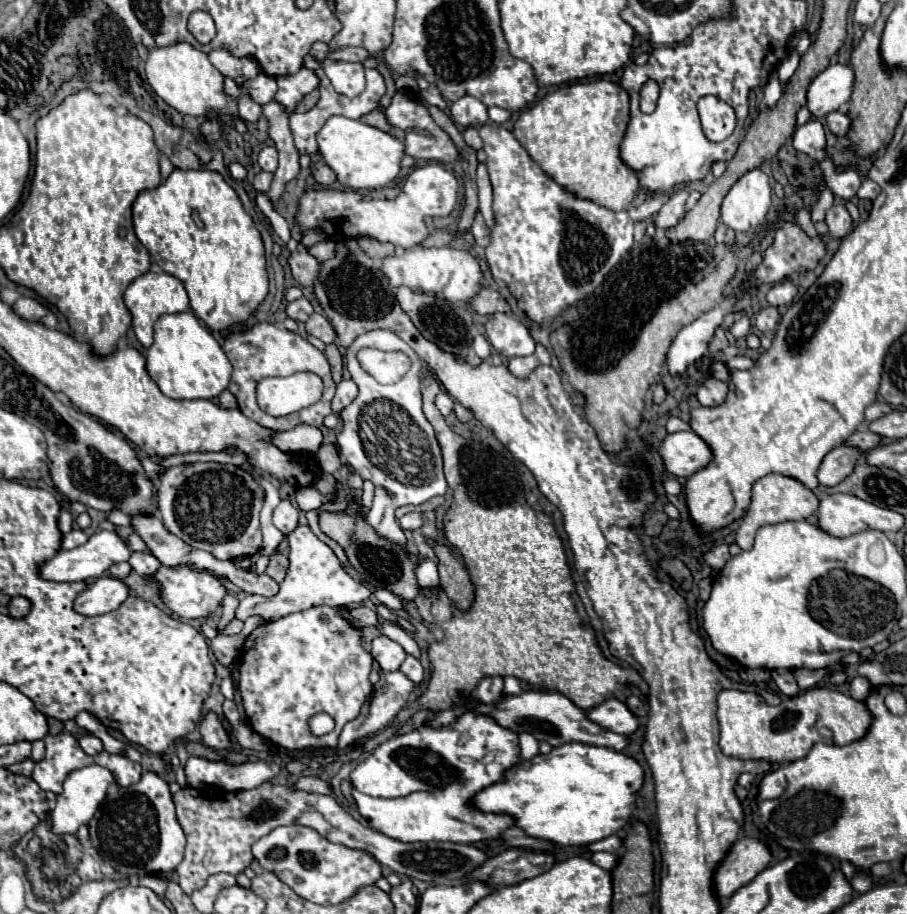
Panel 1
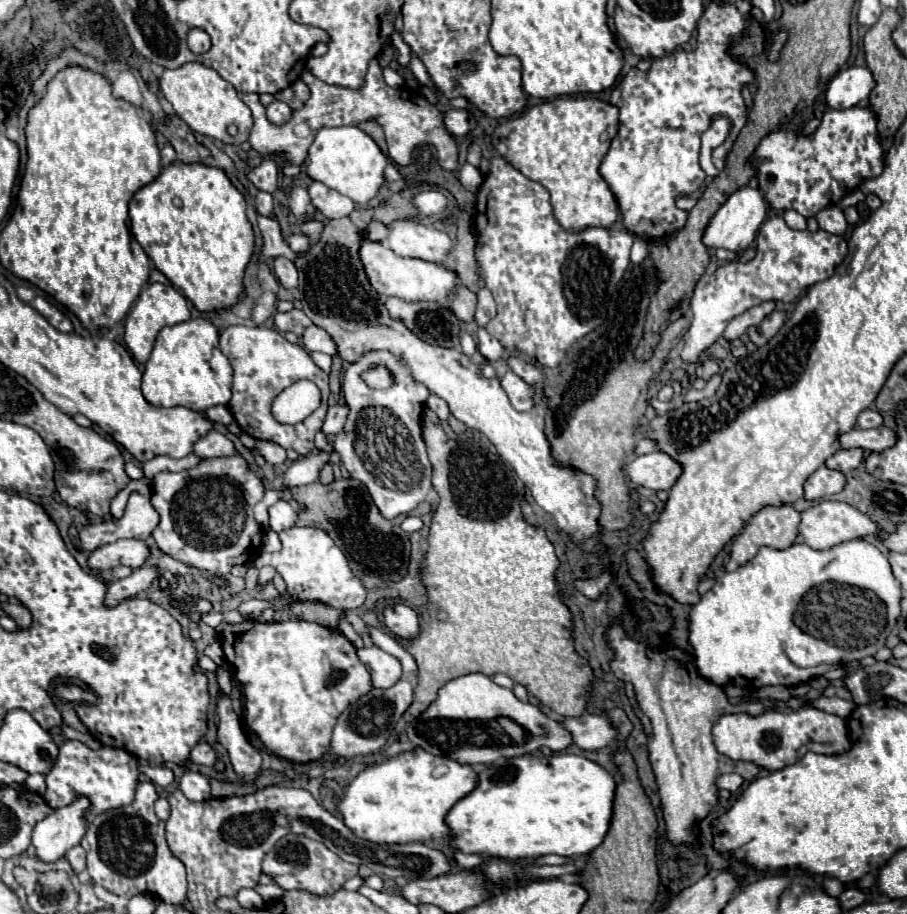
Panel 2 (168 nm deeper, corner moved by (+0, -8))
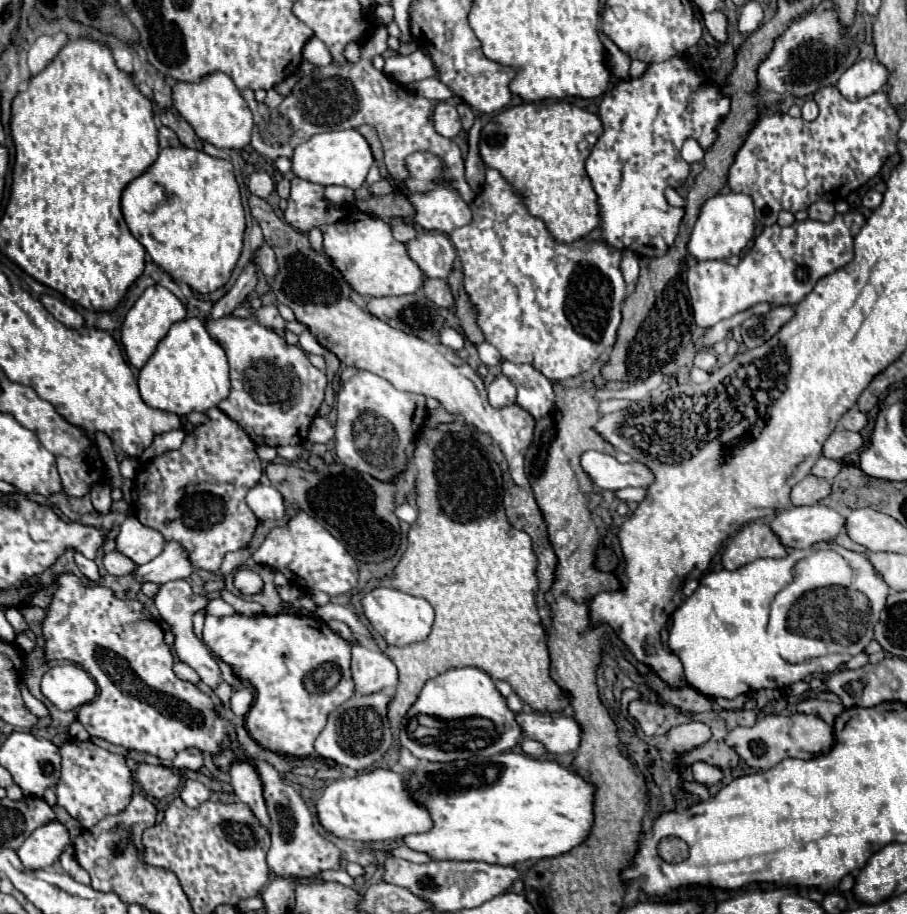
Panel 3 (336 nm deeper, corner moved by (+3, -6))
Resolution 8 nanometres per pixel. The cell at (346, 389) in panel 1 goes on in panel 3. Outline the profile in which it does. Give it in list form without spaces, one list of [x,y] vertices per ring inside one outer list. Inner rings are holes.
[[[317,416],[317,418],[311,422],[307,440],[309,440],[311,444],[317,444],[317,442],[319,442],[319,444],[327,444],[327,442],[333,440],[333,436],[335,436],[335,428],[329,424],[329,420]]]

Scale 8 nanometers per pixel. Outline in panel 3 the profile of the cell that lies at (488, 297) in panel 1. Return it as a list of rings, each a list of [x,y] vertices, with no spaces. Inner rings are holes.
[[[425,278],[423,280],[423,292],[433,304],[437,304],[441,308],[453,308],[453,296],[449,294],[449,286],[445,280]]]

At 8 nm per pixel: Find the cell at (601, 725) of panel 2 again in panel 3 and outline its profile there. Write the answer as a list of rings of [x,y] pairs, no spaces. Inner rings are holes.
[[[521,712],[515,716],[515,722],[519,724],[523,738],[541,742],[551,754],[575,752],[581,740],[581,728],[573,718],[567,716]]]

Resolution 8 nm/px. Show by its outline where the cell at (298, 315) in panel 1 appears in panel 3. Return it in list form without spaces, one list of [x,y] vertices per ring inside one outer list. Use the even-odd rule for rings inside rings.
[[[261,306],[259,310],[253,312],[253,318],[257,318],[257,322],[265,328],[271,328],[275,332],[281,332],[281,330],[291,330],[295,334],[301,334],[305,332],[307,328],[301,326],[301,322],[285,322],[277,310],[277,306]]]

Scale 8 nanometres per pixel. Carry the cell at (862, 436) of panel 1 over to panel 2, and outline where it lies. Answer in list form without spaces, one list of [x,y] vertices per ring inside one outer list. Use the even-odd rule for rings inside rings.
[[[848,448],[848,450],[838,450],[826,460],[828,468],[840,470],[840,472],[850,472],[858,468],[858,464],[864,460],[864,450],[862,448]]]

